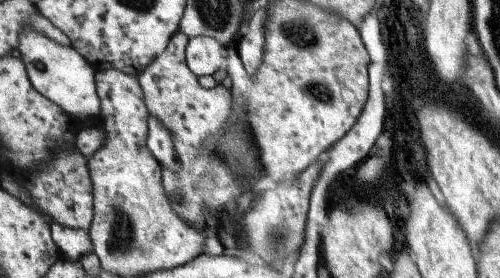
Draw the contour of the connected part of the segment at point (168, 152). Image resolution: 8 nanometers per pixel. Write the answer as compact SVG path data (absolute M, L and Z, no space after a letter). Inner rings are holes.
M150 117L150 134L148 135L148 147L154 157L162 166L162 174L165 171L176 170L175 143L171 131L167 129L157 117Z

